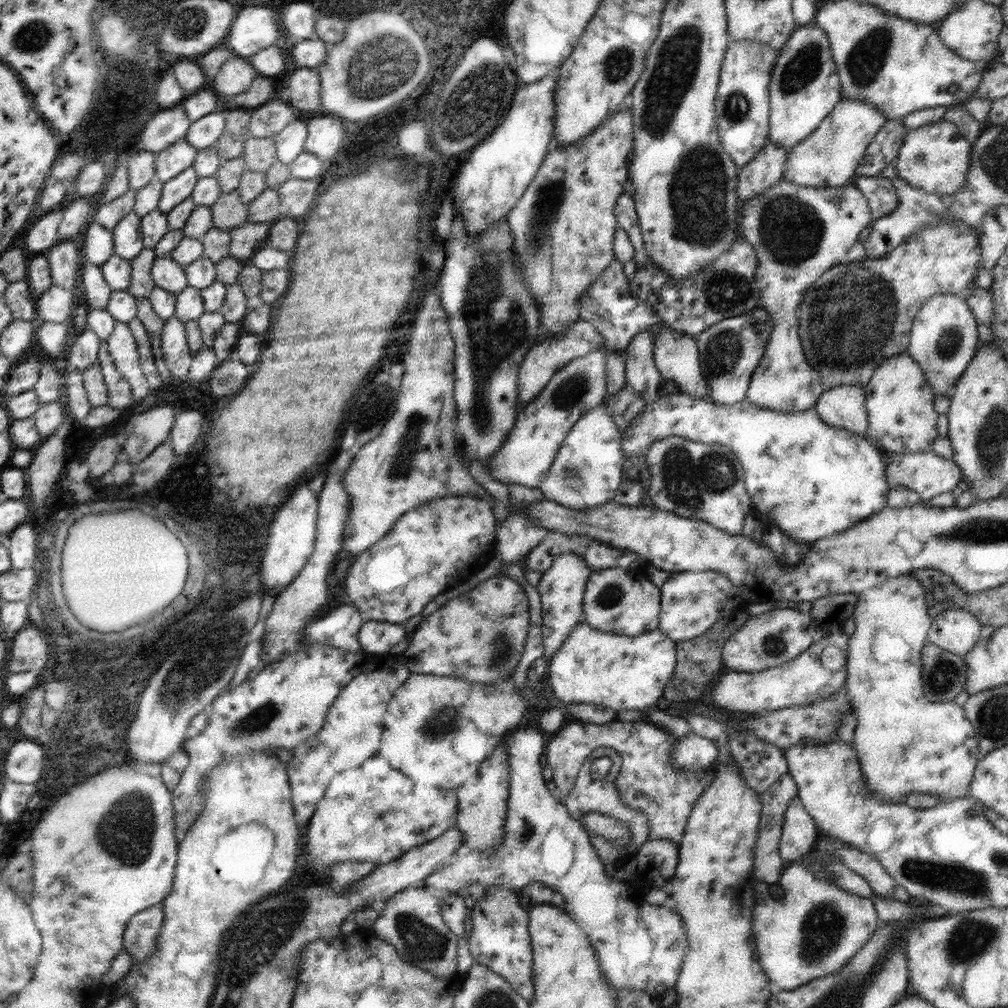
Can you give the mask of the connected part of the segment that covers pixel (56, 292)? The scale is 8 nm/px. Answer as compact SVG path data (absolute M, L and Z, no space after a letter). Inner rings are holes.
M52 285L42 294L35 296L38 322L50 321L65 323L71 316L74 298L70 291Z

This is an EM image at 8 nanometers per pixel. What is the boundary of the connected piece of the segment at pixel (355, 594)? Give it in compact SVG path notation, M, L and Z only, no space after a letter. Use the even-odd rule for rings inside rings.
M470 495L462 497L444 497L434 501L428 501L425 504L418 505L405 512L395 523L394 526L371 548L362 552L357 556L356 562L352 564L346 576L346 592L352 600L352 604L358 609L360 614L367 614L372 622L386 622L388 624L404 625L410 618L420 614L423 608L435 596L441 592L448 591L448 588L466 582L470 576L474 576L476 572L480 573L495 556L495 528L496 520L492 514L493 507L488 504L478 503L478 499L472 498Z

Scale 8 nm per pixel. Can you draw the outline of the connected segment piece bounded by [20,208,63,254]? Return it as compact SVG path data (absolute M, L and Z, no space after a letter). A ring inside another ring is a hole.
M58 208L57 212L50 212L42 216L26 234L24 244L20 244L24 250L31 250L35 254L46 253L54 245L63 240L58 236L58 227L62 220L62 211Z

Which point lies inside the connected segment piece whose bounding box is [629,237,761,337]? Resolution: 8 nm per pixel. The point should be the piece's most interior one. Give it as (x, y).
(727, 287)

